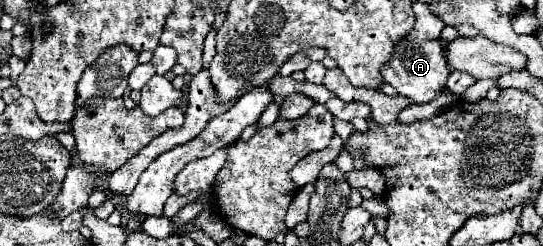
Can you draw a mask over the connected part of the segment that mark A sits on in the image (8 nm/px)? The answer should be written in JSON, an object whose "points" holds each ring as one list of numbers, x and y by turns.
{"points":[[404,37,396,45,396,53,398,55,382,67,382,77,384,77,386,83,394,85,394,89,400,95,408,97,416,105,428,103,428,101,442,95,442,87,446,85,446,79,448,79,450,71,446,67,446,59,444,59,444,53,442,53,442,43,438,39,422,43,422,45,408,45,406,37]]}

